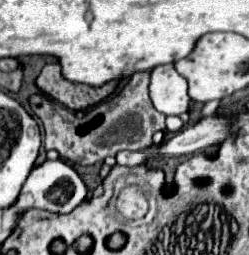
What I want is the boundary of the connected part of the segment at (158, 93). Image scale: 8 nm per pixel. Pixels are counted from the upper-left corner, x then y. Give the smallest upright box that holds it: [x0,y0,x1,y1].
[151,64,189,116]

